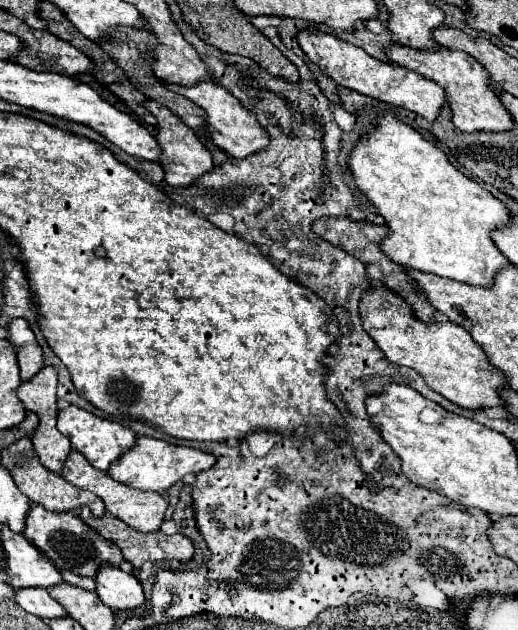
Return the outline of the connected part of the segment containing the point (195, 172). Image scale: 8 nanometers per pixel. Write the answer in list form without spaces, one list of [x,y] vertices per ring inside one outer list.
[[[149,99],[145,103],[147,111],[151,111],[157,117],[159,123],[159,133],[157,133],[157,141],[163,149],[163,159],[159,161],[163,171],[165,171],[165,181],[173,187],[189,187],[195,179],[199,179],[201,175],[205,175],[207,171],[213,169],[213,157],[207,151],[207,147],[203,145],[203,141],[197,137],[197,133],[193,129],[189,129],[175,113],[171,113],[171,109],[167,109],[165,105],[161,105],[159,101]]]

